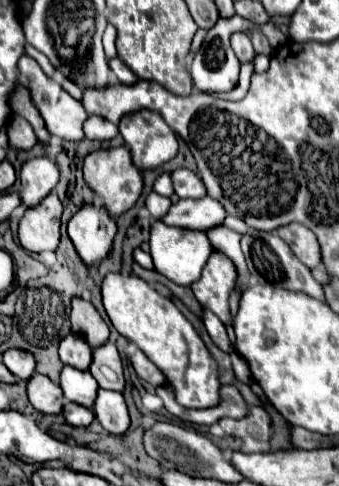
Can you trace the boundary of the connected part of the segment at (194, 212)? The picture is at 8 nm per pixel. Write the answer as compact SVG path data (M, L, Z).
M203 196L201 200L179 200L171 210L161 218L169 226L181 226L189 230L207 230L211 226L223 224L227 218L225 208L219 200Z

